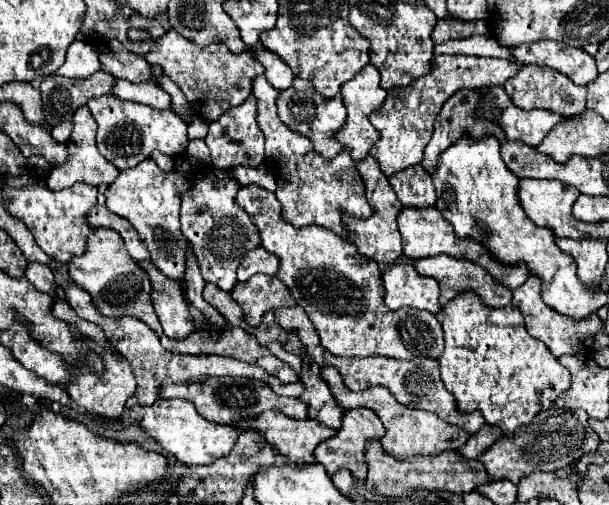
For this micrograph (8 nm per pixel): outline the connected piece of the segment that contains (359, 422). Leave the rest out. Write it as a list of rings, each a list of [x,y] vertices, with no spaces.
[[[349,409],[349,411],[343,413],[343,425],[337,431],[337,435],[323,441],[315,449],[315,463],[321,463],[327,469],[329,475],[333,475],[339,469],[349,469],[355,479],[365,479],[367,477],[367,461],[363,461],[365,443],[369,439],[379,439],[381,435],[385,435],[385,429],[383,429],[383,423],[379,423],[379,419],[373,411],[369,411],[369,409]]]

